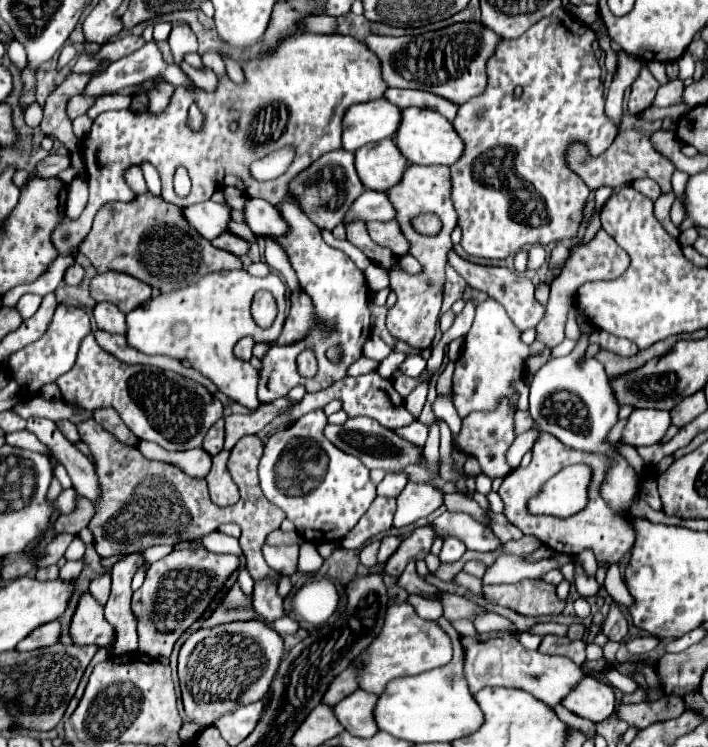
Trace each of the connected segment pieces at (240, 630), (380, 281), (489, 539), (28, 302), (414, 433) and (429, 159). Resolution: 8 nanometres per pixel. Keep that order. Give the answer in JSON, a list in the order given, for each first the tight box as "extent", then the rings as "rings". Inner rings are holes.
[{"extent":[178,620,282,726],"rings":[[[248,620],[200,628],[184,642],[178,656],[178,678],[186,716],[200,726],[210,726],[216,718],[236,710],[240,702],[252,704],[262,700],[282,658],[282,638],[266,622]]]},{"extent":[364,264,388,292],"rings":[[[370,264],[370,266],[364,270],[364,276],[366,276],[368,284],[370,284],[370,290],[374,290],[374,292],[388,286],[388,276],[386,276],[386,272],[384,272],[382,268],[378,270],[376,264]]]},{"extent":[430,512,500,552],"rings":[[[444,512],[438,518],[430,522],[430,526],[442,534],[442,538],[456,536],[466,544],[468,550],[478,550],[478,552],[488,552],[496,550],[500,546],[498,538],[482,526],[478,520],[474,520],[468,514],[456,514],[456,512]]]},{"extent":[16,294,42,320],"rings":[[[24,294],[24,296],[18,300],[16,310],[18,310],[18,312],[20,312],[20,316],[26,320],[26,318],[30,318],[30,316],[38,310],[40,302],[42,302],[42,298],[40,298],[40,296],[36,296],[36,294]]]},{"extent":[396,420,428,448],"rings":[[[416,420],[416,422],[412,422],[412,426],[404,426],[404,428],[396,430],[396,432],[402,434],[406,440],[416,442],[416,446],[423,448],[428,437],[428,426],[422,424],[420,420]]]},{"extent":[392,108,464,166],"rings":[[[420,108],[402,110],[400,128],[392,136],[392,140],[402,150],[406,160],[412,164],[452,166],[460,160],[460,154],[464,154],[464,140],[456,134],[452,122],[448,122],[446,118],[440,118],[440,114],[436,114],[432,110],[420,110]]]}]

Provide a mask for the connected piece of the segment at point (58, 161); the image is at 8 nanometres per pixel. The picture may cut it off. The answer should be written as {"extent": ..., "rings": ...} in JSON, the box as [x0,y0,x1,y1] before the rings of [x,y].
{"extent":[36,154,70,178],"rings":[[[50,154],[36,166],[36,170],[38,170],[40,178],[52,178],[52,176],[58,176],[62,170],[66,170],[68,164],[70,164],[68,154],[64,154],[64,156],[62,154]]]}

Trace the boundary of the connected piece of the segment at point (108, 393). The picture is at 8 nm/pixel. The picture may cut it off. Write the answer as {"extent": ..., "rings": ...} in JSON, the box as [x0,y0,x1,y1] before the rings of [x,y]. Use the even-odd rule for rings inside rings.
{"extent":[56,334,224,450],"rings":[[[92,334],[82,340],[74,368],[58,378],[56,384],[68,402],[76,402],[86,410],[112,406],[138,440],[156,442],[166,450],[200,448],[204,434],[224,416],[224,404],[202,384],[172,370],[120,362],[100,348]]]}

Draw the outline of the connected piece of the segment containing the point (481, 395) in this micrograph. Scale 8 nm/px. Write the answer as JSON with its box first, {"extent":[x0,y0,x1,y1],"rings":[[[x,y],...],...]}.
{"extent":[454,300,542,418],"rings":[[[486,300],[476,306],[476,318],[466,334],[466,342],[454,370],[454,406],[464,418],[474,410],[492,410],[500,396],[508,396],[512,402],[518,400],[518,392],[510,388],[510,382],[524,376],[524,362],[528,356],[540,352],[542,342],[526,346],[520,342],[520,330],[508,318],[504,306],[496,300]]]}

